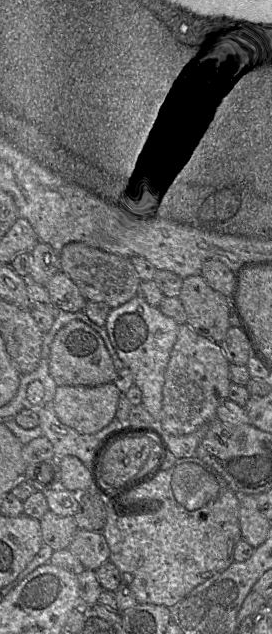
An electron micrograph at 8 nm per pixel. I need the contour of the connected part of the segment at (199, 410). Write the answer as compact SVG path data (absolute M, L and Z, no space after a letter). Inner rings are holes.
M186 323L178 326L177 339L170 353L162 389L162 409L158 426L164 434L191 434L217 419L216 411L228 399L232 383L229 365L220 343L198 335Z

